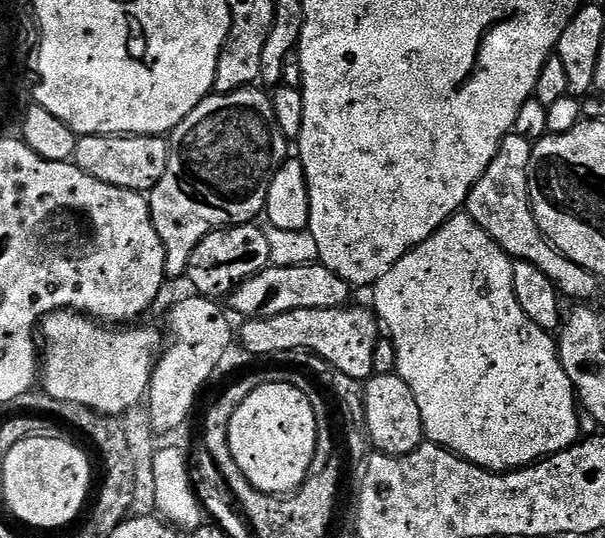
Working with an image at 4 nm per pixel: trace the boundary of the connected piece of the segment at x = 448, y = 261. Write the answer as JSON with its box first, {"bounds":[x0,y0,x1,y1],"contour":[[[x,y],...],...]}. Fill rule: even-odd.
{"bounds":[372,211,580,473],"contour":[[[459,211],[453,217],[449,217],[431,237],[424,239],[424,243],[408,250],[372,286],[373,312],[380,318],[385,332],[396,347],[398,376],[404,379],[404,383],[408,383],[408,387],[412,387],[412,395],[416,395],[416,403],[420,403],[420,415],[424,419],[426,432],[425,440],[457,453],[465,461],[470,461],[482,469],[493,469],[496,473],[505,473],[535,464],[543,457],[564,451],[580,437],[578,433],[580,402],[574,392],[572,379],[568,379],[568,371],[564,371],[562,360],[558,357],[557,340],[540,327],[536,327],[536,323],[532,323],[528,315],[524,315],[524,310],[520,308],[520,302],[516,299],[516,291],[512,287],[513,270],[514,261],[491,239],[488,231],[484,231],[484,227],[476,224],[465,212]]]}

